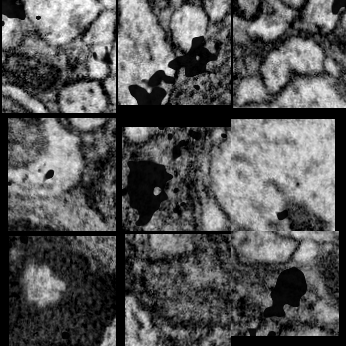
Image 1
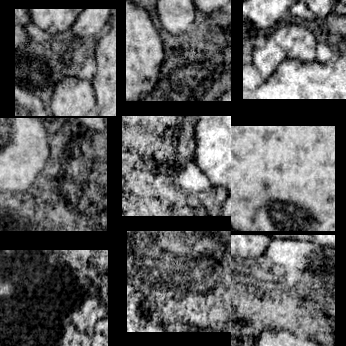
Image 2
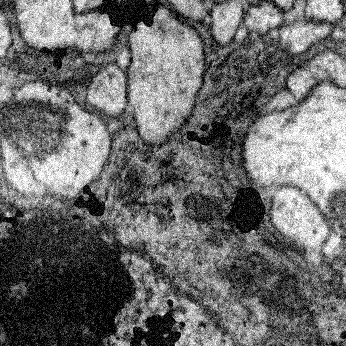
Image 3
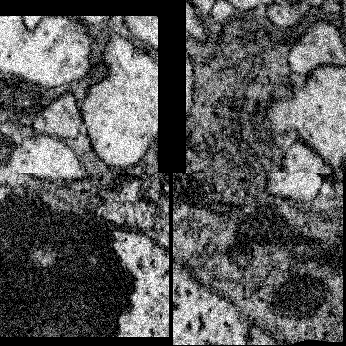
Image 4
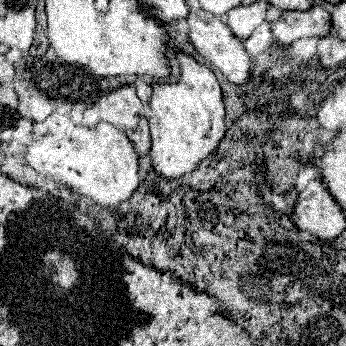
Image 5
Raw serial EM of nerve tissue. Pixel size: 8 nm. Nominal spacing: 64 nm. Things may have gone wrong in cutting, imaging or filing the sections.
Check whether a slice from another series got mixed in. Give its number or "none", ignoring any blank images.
none

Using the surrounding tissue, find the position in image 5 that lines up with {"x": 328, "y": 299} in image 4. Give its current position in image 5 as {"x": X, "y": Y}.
{"x": 333, "y": 340}

